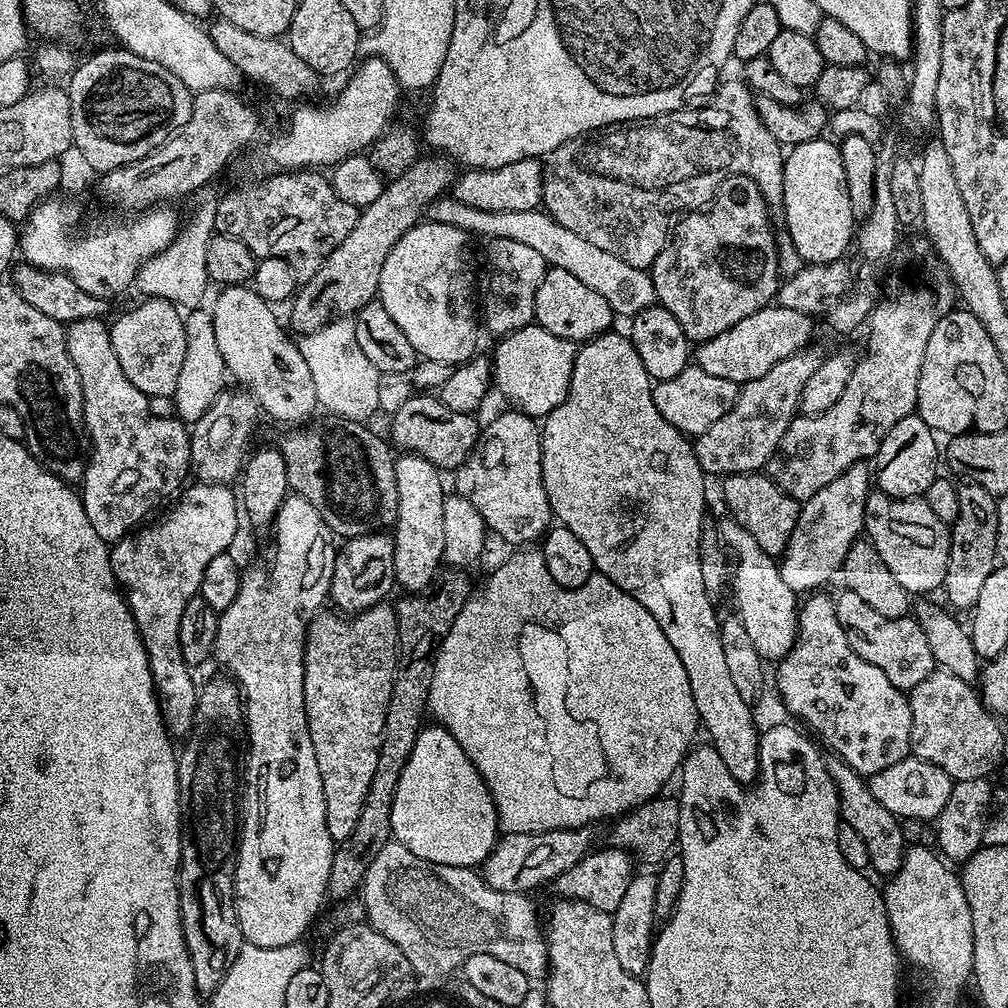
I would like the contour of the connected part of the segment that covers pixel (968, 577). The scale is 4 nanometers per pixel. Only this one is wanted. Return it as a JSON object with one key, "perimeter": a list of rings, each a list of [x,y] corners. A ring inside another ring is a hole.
{"perimeter":[[[961,483],[958,487],[958,518],[950,525],[950,558],[942,589],[948,595],[951,607],[970,610],[978,602],[986,578],[998,566],[996,539],[998,538],[997,497],[991,496],[982,486]]]}

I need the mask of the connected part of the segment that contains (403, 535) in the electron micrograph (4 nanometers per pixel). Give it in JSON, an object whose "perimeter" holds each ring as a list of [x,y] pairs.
{"perimeter":[[[400,454],[395,457],[396,481],[398,482],[398,518],[391,533],[393,542],[393,574],[395,583],[404,587],[408,594],[419,594],[432,587],[438,573],[444,564],[444,541],[442,531],[442,510],[446,489],[440,481],[441,469],[435,468],[429,460],[421,456]]]}

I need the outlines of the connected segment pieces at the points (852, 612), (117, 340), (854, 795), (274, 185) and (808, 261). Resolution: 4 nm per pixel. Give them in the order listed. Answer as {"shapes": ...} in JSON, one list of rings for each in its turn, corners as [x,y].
{"shapes":[[[[847,590],[841,593],[841,596],[835,597],[836,613],[850,646],[863,660],[870,662],[870,666],[878,666],[878,670],[882,670],[894,686],[910,690],[937,667],[930,642],[926,642],[926,634],[915,618],[911,615],[886,618],[875,612],[867,602],[862,602],[858,594]]],[[[144,298],[137,308],[124,312],[116,321],[111,321],[110,331],[114,342],[114,354],[118,354],[118,363],[126,378],[138,386],[148,397],[154,395],[168,395],[178,386],[178,374],[182,370],[182,361],[186,359],[186,330],[184,329],[184,316],[181,309],[164,299]]],[[[839,758],[827,761],[828,773],[838,790],[840,799],[840,819],[845,824],[854,826],[854,830],[866,842],[866,850],[870,854],[871,871],[876,871],[883,878],[891,878],[903,865],[906,843],[904,832],[900,829],[901,821],[897,813],[889,805],[880,804],[874,794],[870,794],[868,782],[860,773],[854,771],[849,764]]],[[[292,170],[276,175],[280,176],[266,178],[264,200],[258,200],[258,208],[250,208],[250,224],[238,224],[235,234],[255,257],[282,258],[290,262],[297,281],[303,282],[318,274],[322,262],[326,262],[342,238],[354,230],[361,209],[338,198],[331,179],[319,171]]],[[[821,138],[793,144],[787,149],[784,158],[782,215],[785,224],[783,227],[805,265],[829,264],[845,259],[844,251],[851,249],[854,244],[854,221],[839,143]]]]}

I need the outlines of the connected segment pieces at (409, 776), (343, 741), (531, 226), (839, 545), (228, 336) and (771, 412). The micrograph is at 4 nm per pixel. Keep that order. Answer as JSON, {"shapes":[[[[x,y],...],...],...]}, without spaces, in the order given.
{"shapes":[[[[442,726],[421,727],[414,750],[402,766],[390,810],[395,843],[426,862],[455,868],[483,865],[498,839],[496,807],[466,750]]],[[[381,602],[351,618],[328,611],[313,616],[308,624],[308,636],[304,640],[304,705],[310,742],[314,742],[314,754],[318,758],[318,774],[322,774],[328,819],[326,830],[330,830],[333,842],[339,842],[350,838],[354,831],[354,822],[358,814],[362,814],[362,802],[366,802],[368,787],[378,766],[400,643],[396,609],[391,603]]],[[[441,198],[428,207],[426,216],[433,224],[454,226],[473,237],[488,236],[489,241],[509,240],[531,246],[536,253],[542,254],[548,268],[566,270],[569,274],[574,274],[574,278],[579,278],[586,286],[590,286],[590,290],[602,294],[602,298],[610,302],[613,313],[617,317],[637,316],[639,312],[657,303],[654,282],[645,269],[630,266],[630,262],[622,262],[622,258],[614,258],[614,254],[601,250],[599,246],[593,246],[592,243],[586,242],[586,238],[578,238],[574,230],[566,230],[553,216],[549,216],[540,208],[487,212],[481,208],[467,208],[455,198]]],[[[867,463],[850,466],[834,482],[822,486],[818,494],[800,505],[796,526],[784,555],[779,557],[782,582],[797,594],[812,594],[832,575],[844,567],[844,559],[854,541],[861,539],[864,532],[864,515],[868,493],[873,491],[874,476]]],[[[224,286],[216,296],[216,305],[211,305],[212,321],[214,322],[214,338],[218,338],[218,350],[224,359],[224,366],[229,377],[237,380],[239,387],[253,396],[259,411],[276,420],[285,420],[288,426],[296,426],[307,421],[308,416],[318,408],[316,390],[317,377],[310,374],[310,366],[306,366],[306,358],[300,352],[299,343],[280,325],[273,309],[248,286]]],[[[812,351],[795,352],[790,358],[777,362],[765,376],[758,378],[754,384],[760,388],[761,396],[757,398],[756,404],[745,410],[744,416],[739,416],[736,410],[727,412],[722,419],[714,422],[714,426],[710,426],[710,430],[706,430],[706,434],[695,437],[696,457],[705,473],[751,472],[754,468],[754,464],[751,464],[752,451],[755,448],[779,445],[790,422],[798,415],[802,386],[810,382],[810,374],[814,374],[820,365],[821,353]]]]}

